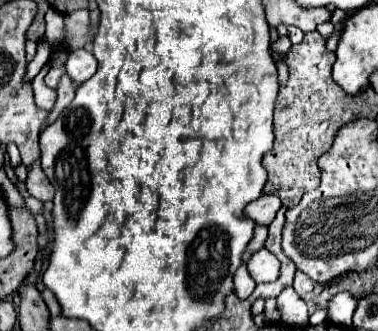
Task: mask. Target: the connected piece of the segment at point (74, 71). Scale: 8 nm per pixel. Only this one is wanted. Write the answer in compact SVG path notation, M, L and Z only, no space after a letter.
M76 49L76 51L70 51L68 53L68 61L66 61L66 73L72 77L74 83L82 85L84 81L88 81L98 65L96 65L96 57L88 51L88 49Z

